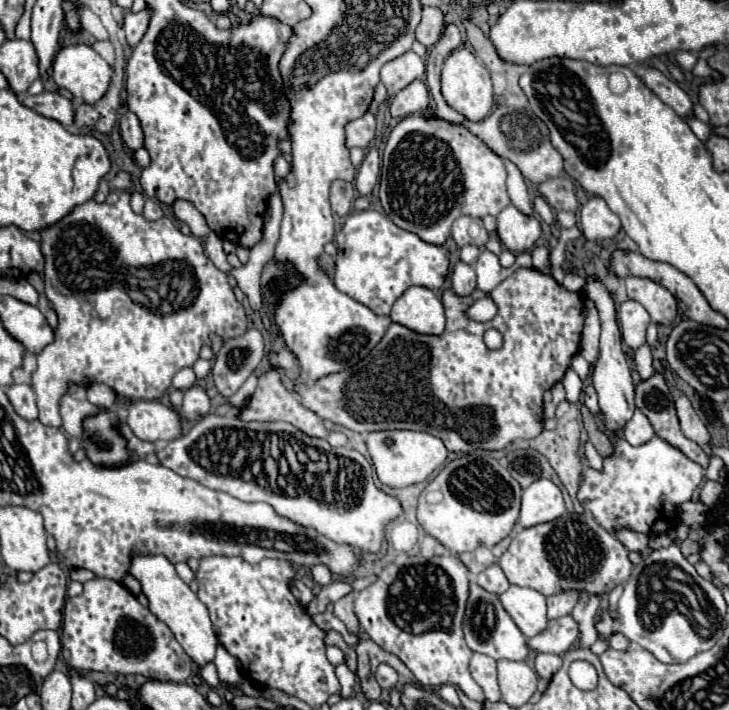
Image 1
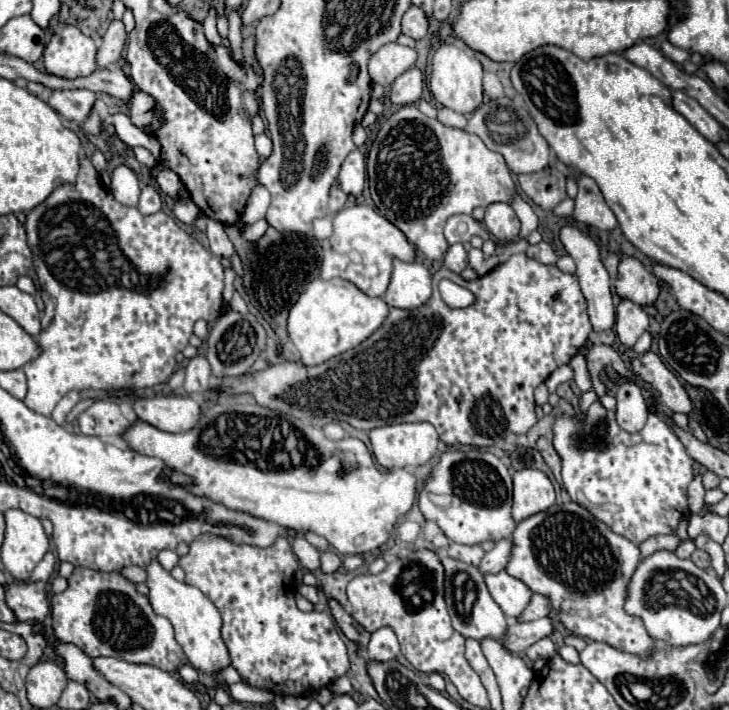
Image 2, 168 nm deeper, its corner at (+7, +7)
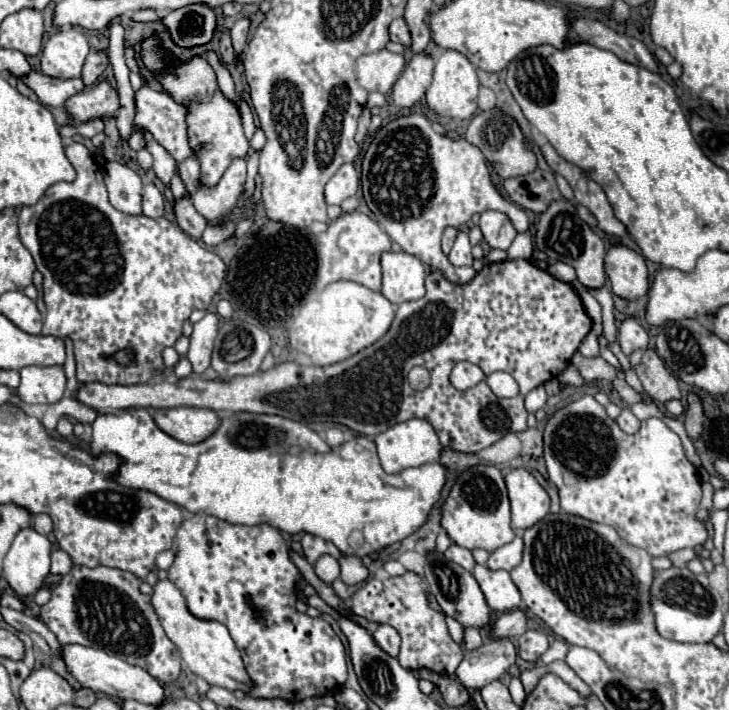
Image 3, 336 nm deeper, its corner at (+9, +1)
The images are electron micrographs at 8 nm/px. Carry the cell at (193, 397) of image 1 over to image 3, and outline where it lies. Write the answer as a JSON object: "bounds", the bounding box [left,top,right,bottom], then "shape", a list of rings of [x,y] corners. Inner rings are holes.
{"bounds":[187,313,219,375],"shape":[[[207,313],[199,323],[193,325],[187,359],[191,361],[193,373],[197,375],[205,373],[207,367],[211,365],[211,349],[213,349],[213,339],[217,337],[217,325],[219,325],[219,319],[215,313]]]}

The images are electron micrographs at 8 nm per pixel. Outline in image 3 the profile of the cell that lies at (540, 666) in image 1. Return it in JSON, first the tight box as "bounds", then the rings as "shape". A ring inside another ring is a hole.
{"bounds":[519,629,549,663],"shape":[[[529,629],[519,637],[519,657],[527,663],[535,663],[547,649],[549,649],[549,641],[547,635],[541,631]]]}

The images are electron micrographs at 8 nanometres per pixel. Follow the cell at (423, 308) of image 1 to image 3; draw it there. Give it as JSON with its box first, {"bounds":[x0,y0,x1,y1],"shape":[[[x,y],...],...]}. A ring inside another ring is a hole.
{"bounds":[381,251,425,305],"shape":[[[405,251],[383,253],[381,267],[383,267],[381,293],[393,305],[421,299],[425,295],[425,283],[423,283],[425,267],[417,257],[405,253]]]}

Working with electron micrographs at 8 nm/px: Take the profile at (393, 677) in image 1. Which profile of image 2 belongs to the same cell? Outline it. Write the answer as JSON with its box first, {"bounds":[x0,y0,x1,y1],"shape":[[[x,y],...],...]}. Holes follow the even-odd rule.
{"bounds":[365,627,399,661],"shape":[[[381,627],[371,635],[365,657],[373,661],[389,661],[399,655],[399,641],[391,627]]]}

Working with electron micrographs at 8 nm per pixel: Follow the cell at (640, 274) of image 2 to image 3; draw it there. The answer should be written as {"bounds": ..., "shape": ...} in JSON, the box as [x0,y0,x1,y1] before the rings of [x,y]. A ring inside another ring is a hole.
{"bounds":[605,245,649,301],"shape":[[[613,245],[607,251],[605,273],[611,279],[613,293],[625,301],[635,301],[649,291],[645,259],[625,245]]]}

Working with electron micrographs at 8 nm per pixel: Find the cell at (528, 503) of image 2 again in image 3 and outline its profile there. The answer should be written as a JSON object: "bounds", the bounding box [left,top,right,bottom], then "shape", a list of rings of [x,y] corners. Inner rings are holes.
{"bounds":[505,469,549,531],"shape":[[[513,469],[505,475],[511,499],[511,527],[523,531],[549,513],[549,495],[537,479],[525,469]]]}

